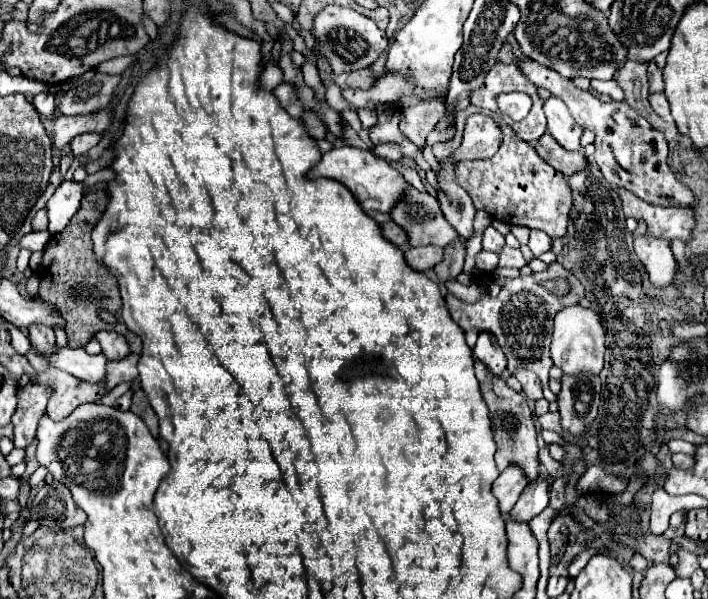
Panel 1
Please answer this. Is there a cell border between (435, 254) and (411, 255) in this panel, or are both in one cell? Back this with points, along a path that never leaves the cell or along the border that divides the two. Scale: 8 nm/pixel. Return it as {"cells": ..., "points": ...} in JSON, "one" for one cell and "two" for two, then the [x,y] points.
{"cells":"one","points":[[423,260]]}

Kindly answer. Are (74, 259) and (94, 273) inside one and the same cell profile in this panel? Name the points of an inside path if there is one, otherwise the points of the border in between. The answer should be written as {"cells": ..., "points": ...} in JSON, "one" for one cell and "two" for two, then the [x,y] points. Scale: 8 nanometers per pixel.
{"cells":"one","points":[[77,271]]}

